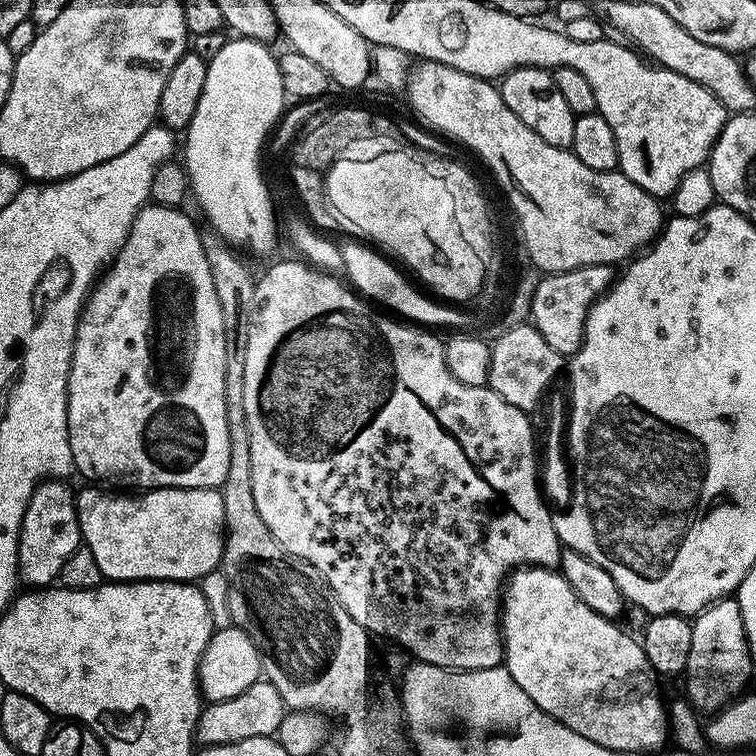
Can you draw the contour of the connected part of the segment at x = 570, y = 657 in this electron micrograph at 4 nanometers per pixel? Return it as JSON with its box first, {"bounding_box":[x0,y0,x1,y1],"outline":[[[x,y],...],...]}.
{"bounding_box":[500,566,670,754],"outline":[[[525,566],[515,569],[507,577],[502,593],[502,603],[500,605],[500,636],[504,640],[504,667],[518,684],[529,695],[530,700],[544,712],[550,714],[554,719],[568,726],[575,733],[581,734],[584,738],[590,738],[590,742],[598,742],[598,746],[606,746],[606,750],[614,750],[617,754],[624,752],[656,752],[667,741],[670,736],[670,721],[666,711],[666,700],[660,697],[658,677],[655,670],[650,666],[650,658],[646,658],[646,650],[643,649],[641,641],[630,633],[623,632],[619,628],[616,620],[608,620],[602,614],[594,614],[578,594],[566,582],[566,578],[561,576],[559,571],[550,568],[538,568],[535,566]]]}

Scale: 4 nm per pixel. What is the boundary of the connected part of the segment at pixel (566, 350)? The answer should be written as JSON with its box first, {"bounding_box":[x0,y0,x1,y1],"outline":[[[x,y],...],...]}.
{"bounding_box":[530,264,614,358],"outline":[[[595,264],[582,266],[569,272],[554,272],[545,275],[538,282],[538,290],[534,290],[534,302],[530,323],[532,327],[546,338],[546,343],[554,346],[558,354],[570,358],[580,349],[584,337],[584,327],[588,312],[599,296],[604,295],[612,287],[614,268],[611,264]]]}

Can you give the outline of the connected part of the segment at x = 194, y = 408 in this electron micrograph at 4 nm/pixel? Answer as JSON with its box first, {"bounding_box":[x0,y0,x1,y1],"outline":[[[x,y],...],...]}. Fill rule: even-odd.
{"bounding_box":[68,202,230,490],"outline":[[[151,202],[140,209],[140,213],[134,218],[130,226],[128,236],[120,251],[116,253],[106,271],[97,279],[93,289],[88,293],[84,301],[84,308],[80,311],[78,330],[74,338],[74,354],[70,362],[70,374],[68,375],[68,441],[71,453],[74,454],[76,463],[75,471],[85,476],[85,481],[100,482],[105,480],[108,484],[125,484],[128,490],[151,490],[154,488],[219,488],[226,482],[226,470],[230,470],[230,430],[226,430],[226,334],[222,326],[222,306],[218,306],[218,294],[214,294],[214,278],[210,274],[210,262],[206,262],[204,253],[204,241],[202,232],[196,229],[196,224],[180,208],[167,208],[161,204]]]}

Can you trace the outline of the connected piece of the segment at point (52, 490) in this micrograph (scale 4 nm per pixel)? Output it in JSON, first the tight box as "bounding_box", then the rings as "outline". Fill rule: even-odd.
{"bounding_box":[16,478,82,590],"outline":[[[60,478],[40,481],[26,506],[26,514],[20,527],[16,559],[19,583],[32,590],[55,585],[62,574],[62,566],[66,566],[66,558],[70,558],[70,554],[81,547],[82,537],[74,488]]]}

